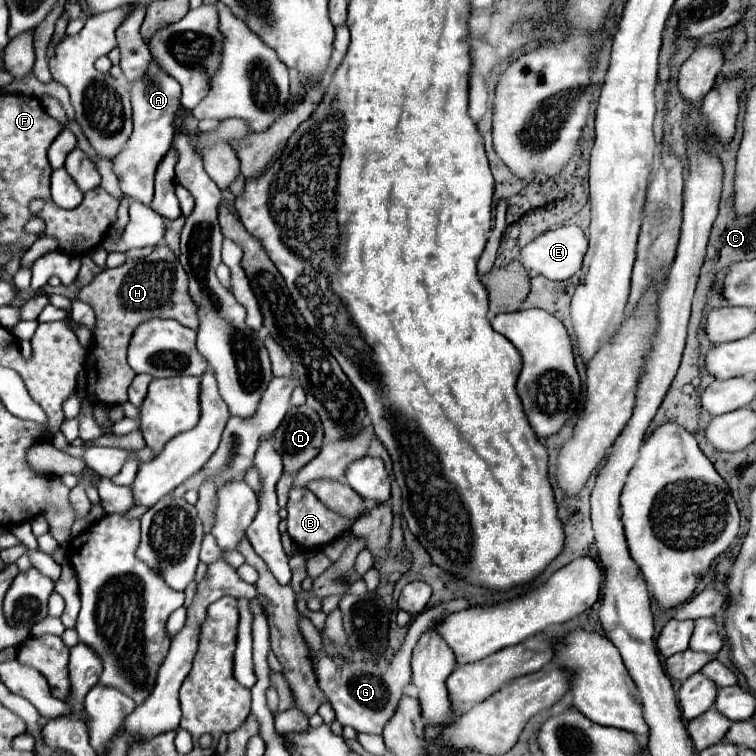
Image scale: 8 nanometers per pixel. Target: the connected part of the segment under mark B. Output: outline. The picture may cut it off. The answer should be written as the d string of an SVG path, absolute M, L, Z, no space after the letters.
M291 488L287 500L287 532L293 542L301 548L323 548L347 532L355 518L335 514L325 508L315 494L309 490L299 494L297 488Z

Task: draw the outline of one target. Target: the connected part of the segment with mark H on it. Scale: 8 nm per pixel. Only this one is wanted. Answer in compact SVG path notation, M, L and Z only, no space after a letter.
M159 244L147 258L127 260L123 266L103 270L93 282L77 294L85 304L95 310L93 346L85 366L87 374L87 400L89 404L123 404L127 402L127 388L135 374L125 356L135 328L153 318L173 318L179 324L197 330L199 316L197 304L187 290L187 274L169 246Z

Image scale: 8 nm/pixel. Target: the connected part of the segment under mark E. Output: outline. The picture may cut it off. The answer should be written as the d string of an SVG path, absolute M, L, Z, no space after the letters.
M559 226L535 238L521 250L521 262L531 274L543 274L549 280L567 280L579 272L581 260L587 252L587 238L579 226Z

